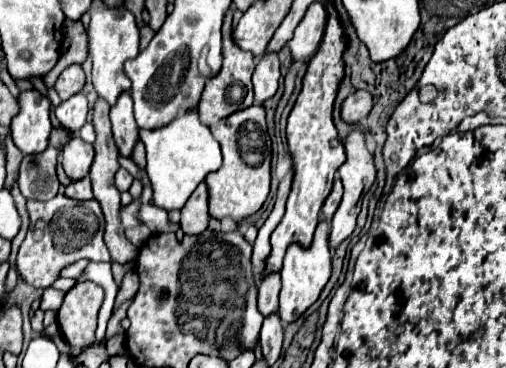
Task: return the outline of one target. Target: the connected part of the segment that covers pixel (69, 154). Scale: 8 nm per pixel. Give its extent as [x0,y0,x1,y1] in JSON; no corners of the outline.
[62,137,94,181]

